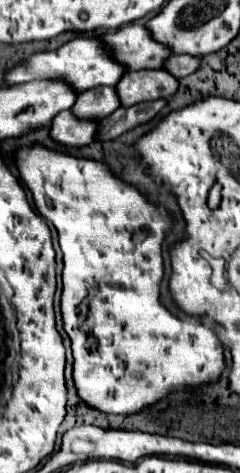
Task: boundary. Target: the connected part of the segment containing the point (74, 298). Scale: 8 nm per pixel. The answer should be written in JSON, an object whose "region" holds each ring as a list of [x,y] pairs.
{"region":[[[33,146],[33,148],[23,148],[17,152],[17,168],[19,168],[19,176],[21,180],[29,186],[29,190],[33,192],[37,210],[57,228],[59,232],[59,244],[63,250],[63,296],[61,296],[61,312],[63,312],[63,322],[65,322],[65,332],[69,334],[71,342],[73,342],[73,380],[77,386],[77,394],[81,396],[83,402],[87,402],[93,408],[99,408],[101,412],[107,414],[133,414],[143,410],[145,406],[157,402],[159,398],[163,398],[165,394],[173,392],[173,390],[183,390],[183,388],[195,388],[199,384],[205,382],[213,382],[221,376],[223,372],[223,346],[221,340],[217,338],[217,334],[213,332],[213,328],[209,324],[203,324],[199,320],[187,318],[187,320],[179,320],[175,318],[161,302],[159,302],[159,284],[163,278],[163,256],[161,256],[161,240],[165,238],[165,232],[171,228],[171,218],[163,208],[155,208],[151,202],[145,200],[145,196],[121,182],[119,178],[115,178],[111,174],[111,170],[105,164],[99,162],[91,162],[91,160],[83,160],[83,158],[73,158],[65,152],[55,152],[43,146]]]}

